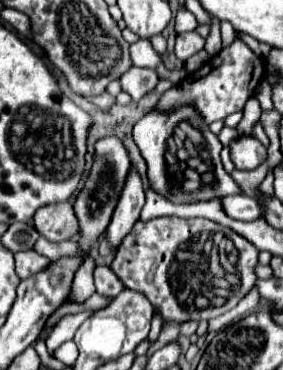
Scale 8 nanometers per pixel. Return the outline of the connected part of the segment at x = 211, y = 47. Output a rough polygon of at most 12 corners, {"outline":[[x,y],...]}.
{"outline":[[212,16],[210,36],[206,40],[208,58],[222,50],[220,20]]}

